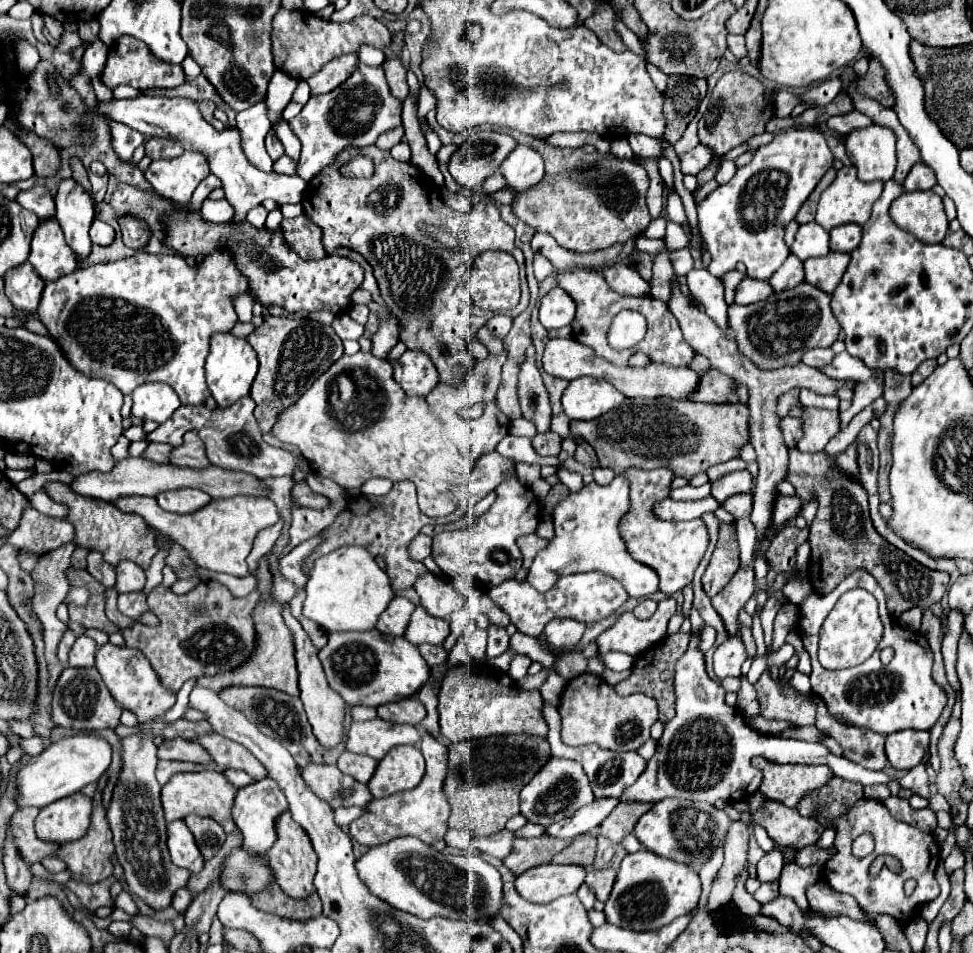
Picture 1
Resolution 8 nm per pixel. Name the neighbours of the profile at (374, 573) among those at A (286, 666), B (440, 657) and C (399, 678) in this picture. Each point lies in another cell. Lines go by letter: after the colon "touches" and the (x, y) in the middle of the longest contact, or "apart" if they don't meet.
A: apart
B: apart
C: touches (352, 630)

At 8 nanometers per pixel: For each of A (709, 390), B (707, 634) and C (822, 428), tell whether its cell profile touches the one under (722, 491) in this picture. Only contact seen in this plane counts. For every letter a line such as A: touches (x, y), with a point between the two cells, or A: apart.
A: apart
B: apart
C: apart

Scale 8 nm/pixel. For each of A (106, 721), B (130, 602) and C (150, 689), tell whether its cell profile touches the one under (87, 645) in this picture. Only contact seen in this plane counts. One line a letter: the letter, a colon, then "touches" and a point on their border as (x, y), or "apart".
A: touches (80, 667)
B: apart
C: touches (95, 656)

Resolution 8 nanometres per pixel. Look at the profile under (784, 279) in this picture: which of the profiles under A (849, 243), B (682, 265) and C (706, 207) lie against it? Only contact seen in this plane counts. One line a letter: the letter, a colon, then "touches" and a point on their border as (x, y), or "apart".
A: apart
B: apart
C: touches (778, 267)

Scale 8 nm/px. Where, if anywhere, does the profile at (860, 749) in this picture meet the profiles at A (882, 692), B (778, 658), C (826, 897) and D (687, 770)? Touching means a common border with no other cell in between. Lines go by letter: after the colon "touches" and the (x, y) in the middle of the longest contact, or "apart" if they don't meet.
A: touches (866, 728)
B: apart
C: apart
D: touches (860, 765)

